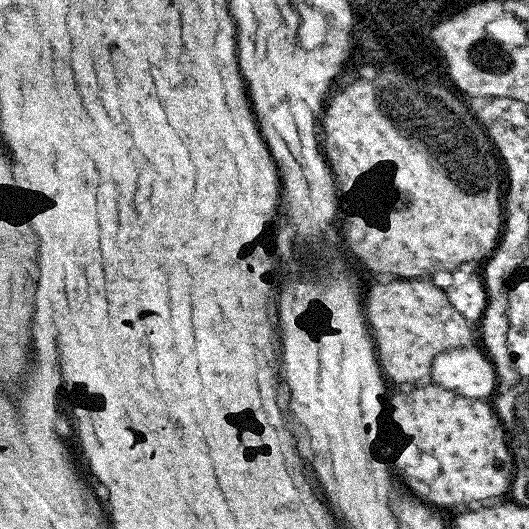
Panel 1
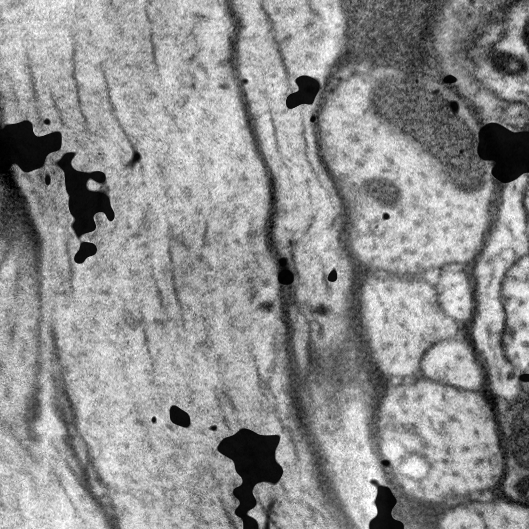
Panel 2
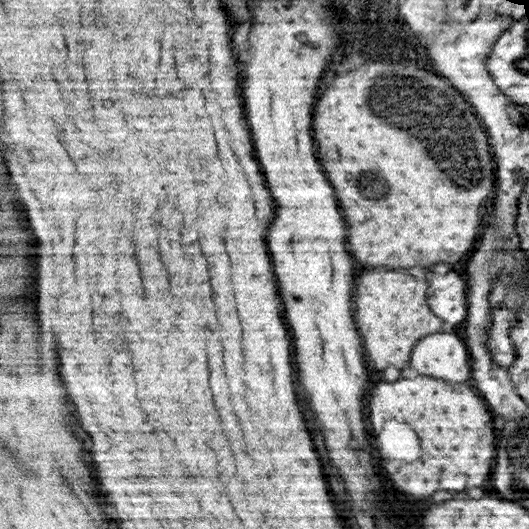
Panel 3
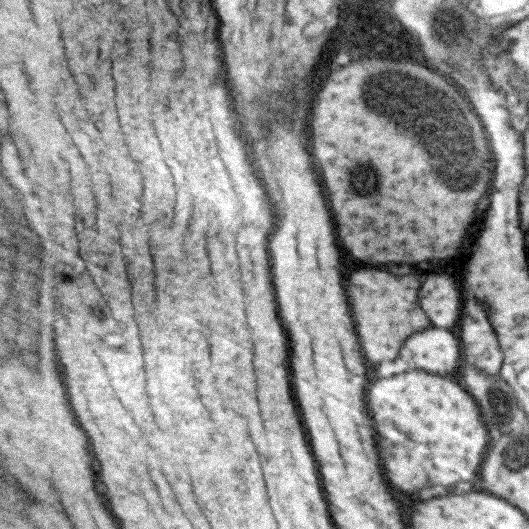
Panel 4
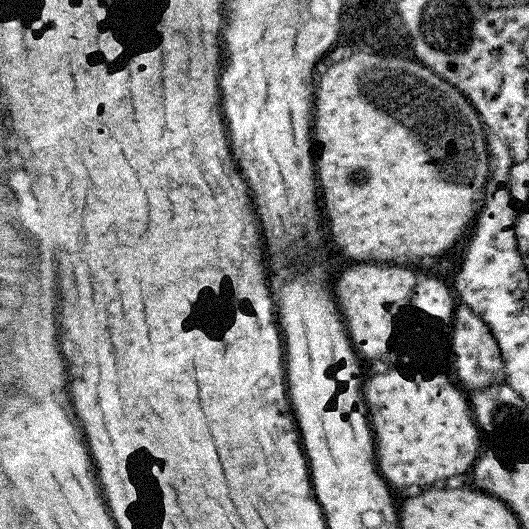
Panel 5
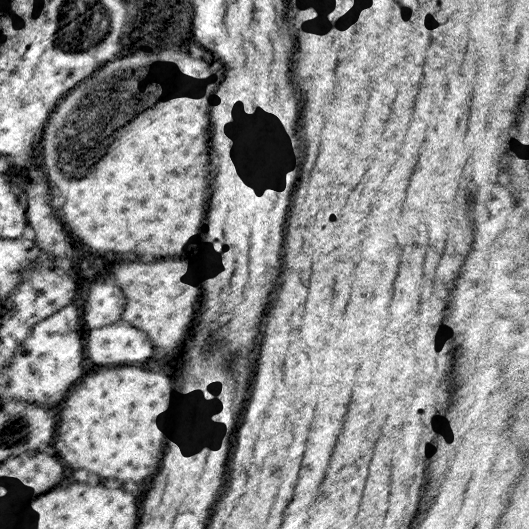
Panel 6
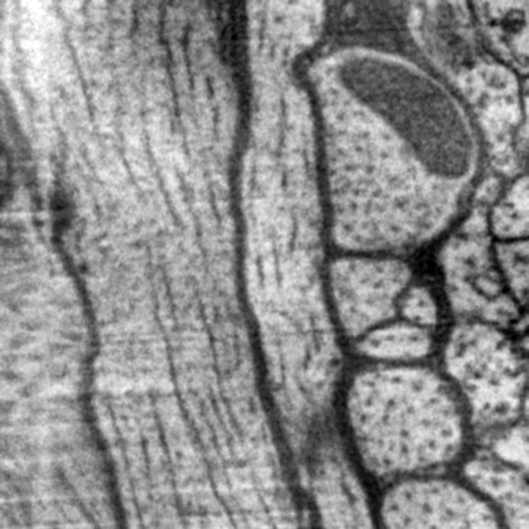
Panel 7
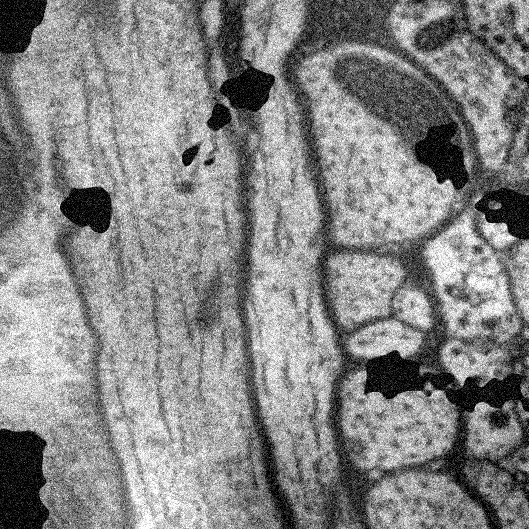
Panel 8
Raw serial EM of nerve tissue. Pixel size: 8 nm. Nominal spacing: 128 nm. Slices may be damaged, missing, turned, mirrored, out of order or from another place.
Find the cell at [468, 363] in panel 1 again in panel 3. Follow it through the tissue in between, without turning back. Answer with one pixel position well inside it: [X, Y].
[443, 356]

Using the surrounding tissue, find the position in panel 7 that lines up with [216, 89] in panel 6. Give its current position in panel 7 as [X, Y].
[312, 89]

